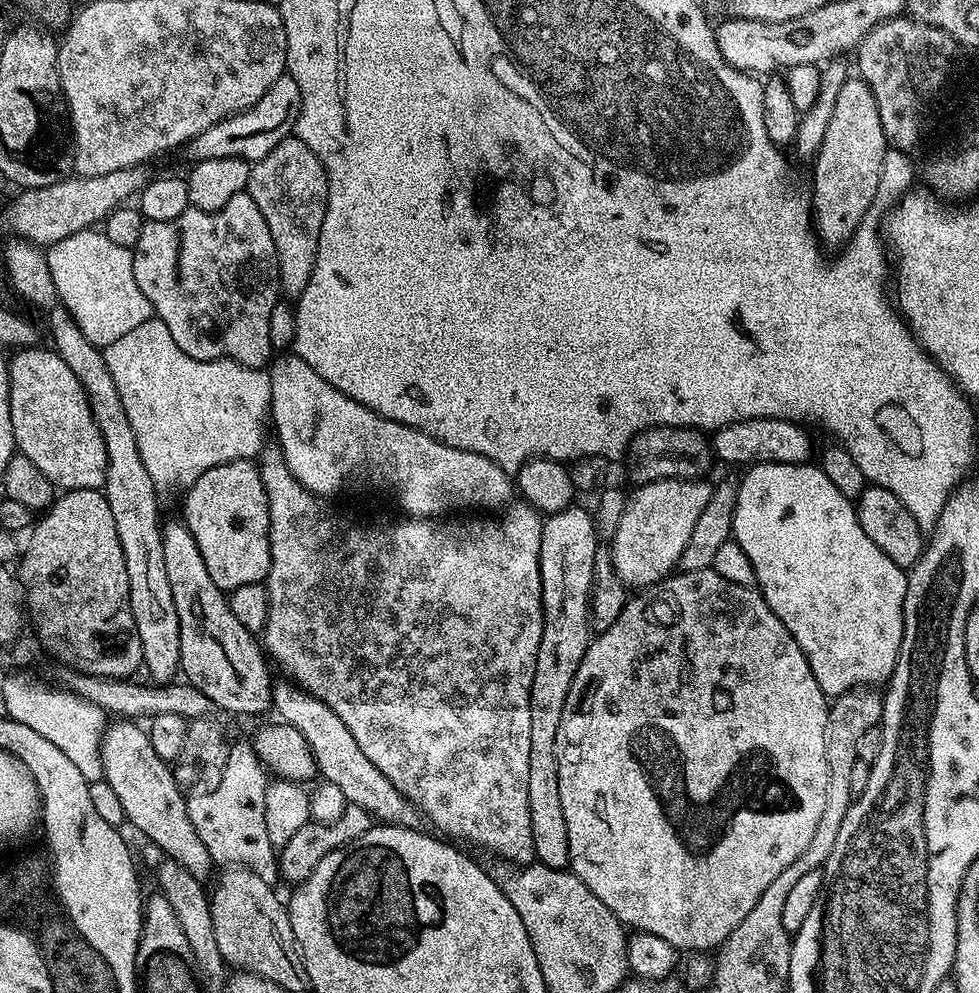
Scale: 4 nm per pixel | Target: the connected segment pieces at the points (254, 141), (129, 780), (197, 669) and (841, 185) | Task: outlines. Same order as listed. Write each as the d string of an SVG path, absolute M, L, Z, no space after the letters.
M282 75L254 106L250 106L241 112L235 112L226 117L222 122L210 126L210 130L202 130L187 145L186 151L192 155L193 161L209 160L210 158L242 158L249 162L255 162L266 158L278 142L282 142L287 136L293 135L296 127L296 119L300 113L300 91L298 82L290 75Z
M136 722L109 723L104 729L100 753L103 780L122 802L125 821L129 825L132 823L146 839L152 840L154 847L161 848L167 859L190 870L190 874L194 874L194 878L201 882L207 881L207 876L211 877L214 869L210 850L206 850L198 838L198 830L194 830L194 822L190 822L185 793L175 780L169 761L154 754L154 746L150 746L147 731Z
M179 519L163 525L162 559L166 562L170 594L174 594L174 610L178 610L183 679L202 690L213 706L224 712L256 716L267 708L269 711L273 707L274 683L274 676L268 673L269 661L257 637L248 632L238 618L234 618L234 610L230 610L226 593L214 586L214 581L206 571L206 562L202 562L194 534L190 534L188 527Z
M849 78L838 90L838 98L834 101L834 112L830 114L830 124L826 126L826 138L822 138L822 146L814 157L816 165L812 168L812 192L810 208L814 221L816 239L825 249L843 249L859 228L860 223L869 215L868 207L873 207L878 190L878 182L882 178L884 162L890 145L882 130L882 118L878 118L878 102L874 102L874 94L870 86L859 78Z

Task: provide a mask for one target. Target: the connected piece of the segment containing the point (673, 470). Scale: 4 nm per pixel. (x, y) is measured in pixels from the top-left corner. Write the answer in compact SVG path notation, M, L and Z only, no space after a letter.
M648 428L628 445L628 476L639 486L659 480L699 480L714 465L709 437L699 428Z

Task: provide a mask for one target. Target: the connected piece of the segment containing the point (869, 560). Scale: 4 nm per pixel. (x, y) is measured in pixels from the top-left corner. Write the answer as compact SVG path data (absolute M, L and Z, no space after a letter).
M809 462L806 464L754 464L747 469L744 481L739 482L736 489L736 505L734 506L733 526L731 539L736 541L738 546L750 558L750 566L754 566L758 591L764 601L778 614L782 626L790 630L794 642L806 654L810 662L810 670L814 678L818 678L818 686L822 686L825 696L835 698L843 692L849 692L851 688L863 688L865 686L884 686L892 679L892 671L898 658L898 650L902 646L902 630L904 629L904 603L906 602L906 586L908 585L908 572L899 568L870 538L866 538L866 530L856 517L856 506L853 501L842 496L841 491L834 486L834 483L823 472L820 466Z

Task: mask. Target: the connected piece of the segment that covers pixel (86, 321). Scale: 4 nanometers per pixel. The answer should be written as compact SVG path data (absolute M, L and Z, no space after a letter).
M89 230L70 234L70 238L62 238L62 242L51 245L50 252L59 303L72 315L82 334L95 348L106 349L114 342L118 342L118 338L123 338L128 331L142 326L142 322L153 319L154 313L150 302L146 294L142 294L142 289L138 287L138 282L134 278L132 249L110 242L110 238L106 238L103 231Z

